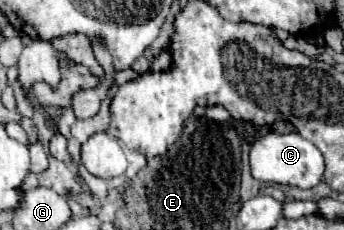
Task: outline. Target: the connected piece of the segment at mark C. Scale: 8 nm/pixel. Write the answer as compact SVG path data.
M268 133L262 139L256 139L250 147L250 167L252 177L262 183L276 183L276 185L294 185L300 189L316 187L324 179L324 157L318 147L306 141L300 133Z

